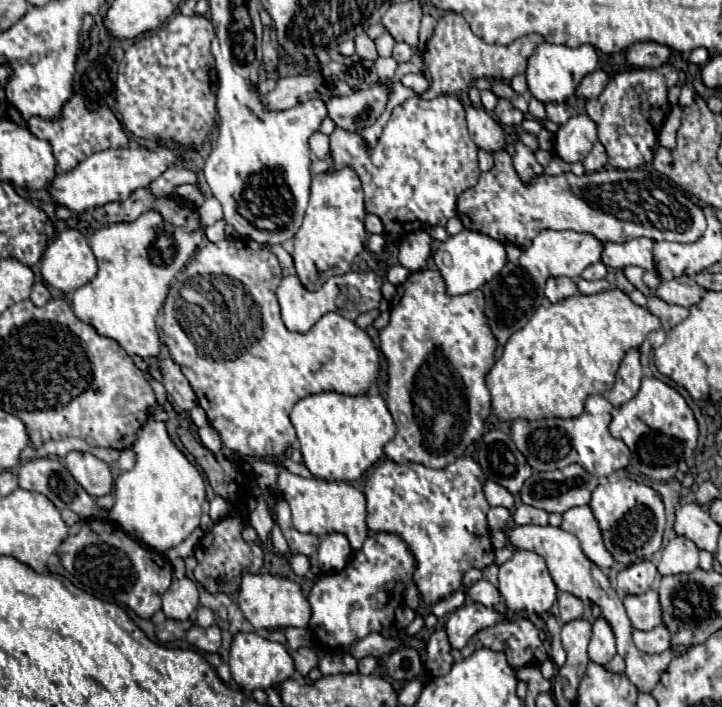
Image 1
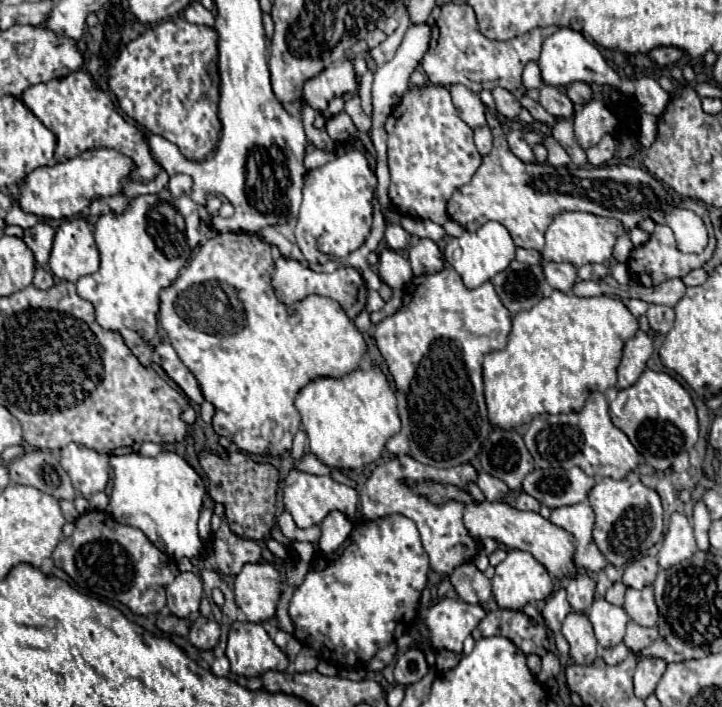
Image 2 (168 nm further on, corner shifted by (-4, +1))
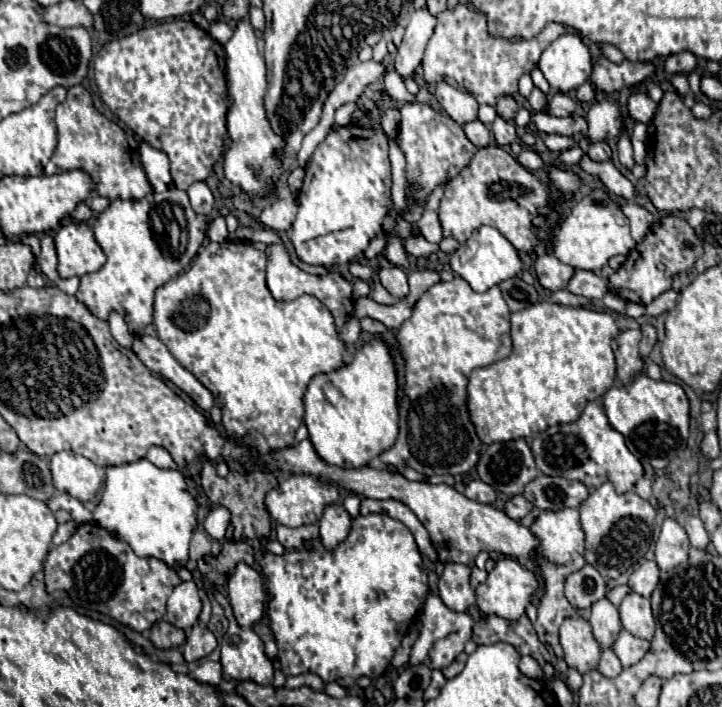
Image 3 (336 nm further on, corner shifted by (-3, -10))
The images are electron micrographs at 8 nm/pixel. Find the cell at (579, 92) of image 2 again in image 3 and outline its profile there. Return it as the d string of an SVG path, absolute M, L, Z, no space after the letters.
M554 94L546 112L552 116L572 116L576 110L576 102L568 94Z

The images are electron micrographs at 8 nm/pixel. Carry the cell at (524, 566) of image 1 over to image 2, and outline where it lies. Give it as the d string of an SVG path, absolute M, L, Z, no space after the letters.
M517 549L507 551L505 561L501 561L495 567L495 577L491 579L491 585L493 585L493 599L497 601L497 605L503 609L513 609L513 611L525 607L525 603L545 599L553 591L553 581L547 569L531 553L517 551Z

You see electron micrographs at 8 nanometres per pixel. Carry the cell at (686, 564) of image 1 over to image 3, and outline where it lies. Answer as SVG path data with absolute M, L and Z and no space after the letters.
M666 518L656 542L656 564L662 572L688 562L690 540L686 530L672 518Z

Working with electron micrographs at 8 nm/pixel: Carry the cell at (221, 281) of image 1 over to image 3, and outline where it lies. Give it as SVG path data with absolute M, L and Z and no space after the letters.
M242 240L202 246L190 270L158 288L154 326L172 356L212 392L214 406L222 410L222 430L226 438L260 456L294 444L294 434L302 424L304 388L316 374L328 374L342 366L344 342L328 308L314 296L276 302L266 286L266 254Z

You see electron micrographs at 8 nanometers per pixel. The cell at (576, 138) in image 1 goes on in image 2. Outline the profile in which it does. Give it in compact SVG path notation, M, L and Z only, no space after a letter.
M591 99L581 113L575 115L575 135L583 149L589 149L601 141L605 133L613 133L617 127L617 113L605 105L605 99Z

